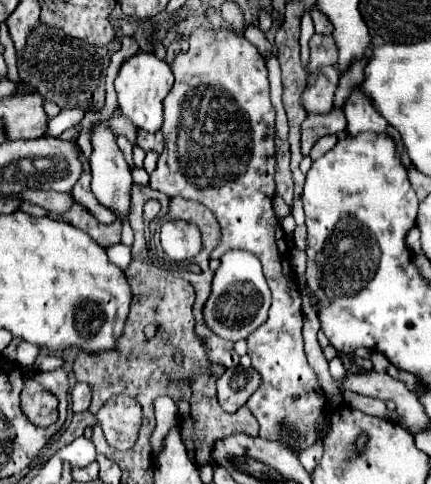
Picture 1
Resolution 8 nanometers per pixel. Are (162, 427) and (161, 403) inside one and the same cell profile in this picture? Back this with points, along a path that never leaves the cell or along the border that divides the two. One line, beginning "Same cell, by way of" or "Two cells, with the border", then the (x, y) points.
Same cell, by way of (164, 415)

